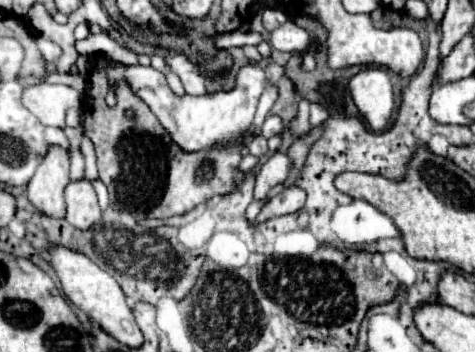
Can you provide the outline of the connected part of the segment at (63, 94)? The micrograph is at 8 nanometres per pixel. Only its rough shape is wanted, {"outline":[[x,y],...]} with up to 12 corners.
{"outline":[[32,84],[22,104],[44,124],[64,128],[82,92],[64,84]]}

